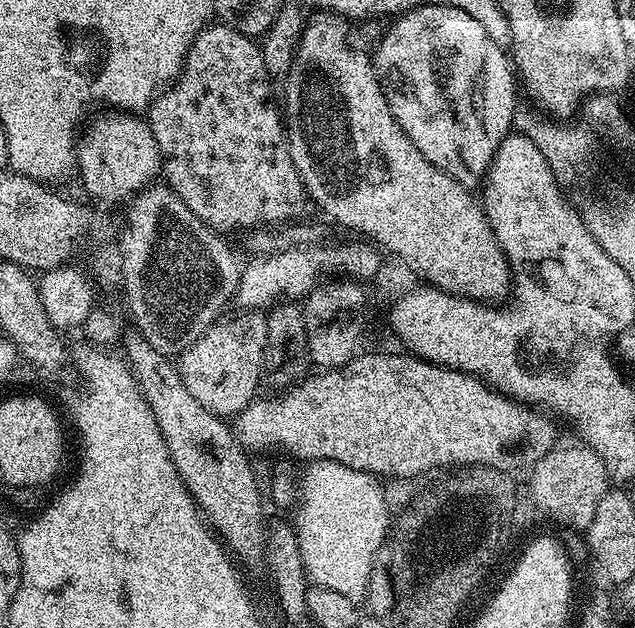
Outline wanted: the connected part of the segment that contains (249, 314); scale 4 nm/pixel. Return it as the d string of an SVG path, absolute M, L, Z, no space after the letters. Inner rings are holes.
M244 310L239 314L241 316L236 316L233 320L227 318L217 320L206 330L206 334L202 334L202 338L198 338L198 342L194 342L178 356L180 377L182 382L186 382L186 390L190 390L190 394L194 394L194 399L202 402L206 410L221 418L234 418L249 402L257 399L256 387L259 389L262 384L264 370L262 354L266 350L266 316L260 310Z

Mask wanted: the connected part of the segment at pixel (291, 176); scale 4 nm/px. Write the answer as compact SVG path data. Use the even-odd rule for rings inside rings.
M212 22L198 35L192 37L192 45L188 53L184 55L184 67L180 69L179 76L171 86L165 87L159 94L153 95L152 102L146 109L146 119L154 134L154 142L158 142L163 179L168 187L174 190L174 194L178 194L178 198L182 198L182 202L186 202L186 206L190 206L192 213L213 230L229 234L228 232L234 231L235 228L255 230L265 226L279 226L303 217L305 215L304 207L309 207L310 197L304 191L304 183L294 166L294 158L290 158L288 133L284 126L281 109L277 105L276 108L272 105L272 86L274 86L273 81L269 79L266 66L263 65L261 45L253 37L234 30L228 24Z

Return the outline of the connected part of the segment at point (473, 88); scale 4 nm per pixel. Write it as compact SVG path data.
M446 2L442 6L431 4L421 8L413 8L412 11L403 13L397 20L400 21L389 32L387 29L379 37L378 43L380 45L377 46L376 52L374 51L376 76L380 79L381 88L384 89L384 97L387 98L389 106L392 107L392 113L398 122L398 126L402 126L402 130L408 135L410 142L414 142L418 146L420 153L431 164L438 166L446 174L450 174L450 178L454 178L458 183L463 184L465 188L469 190L475 189L475 184L477 187L488 173L488 167L498 150L498 146L502 142L502 138L506 138L514 128L512 119L516 116L516 88L518 92L518 80L514 75L514 65L509 53L505 49L503 52L500 49L503 48L501 41L490 38L490 34L486 34L486 30L482 30L482 26L478 22L474 22L474 18L470 18L470 14L466 14L461 8L451 8Z

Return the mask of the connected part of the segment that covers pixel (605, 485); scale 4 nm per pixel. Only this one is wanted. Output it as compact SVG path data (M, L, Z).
M575 442L569 448L557 446L550 449L537 464L531 465L532 477L526 480L526 486L540 499L544 508L555 511L562 518L569 519L570 528L586 530L594 522L594 513L598 511L598 501L610 487L608 471L596 451Z

